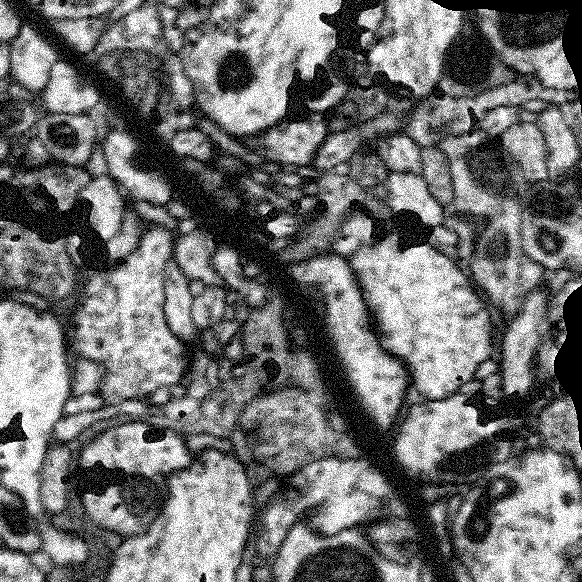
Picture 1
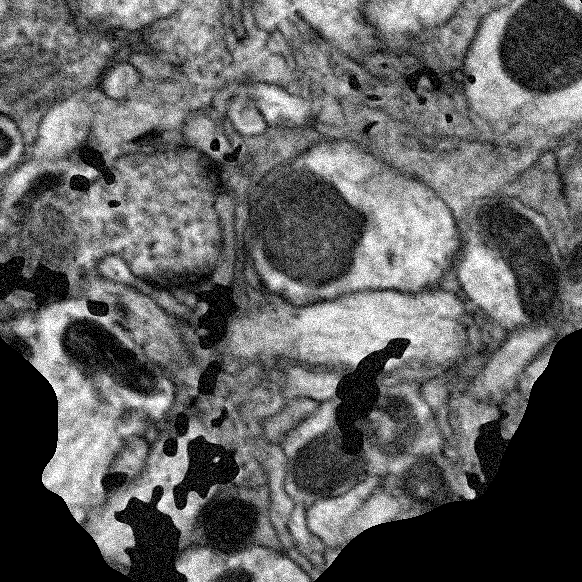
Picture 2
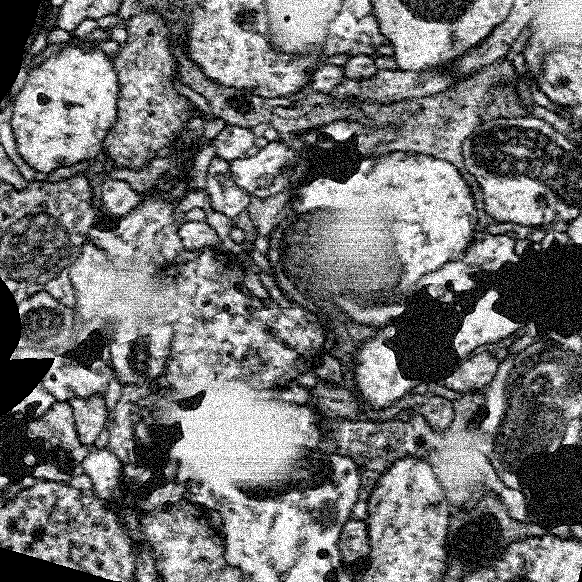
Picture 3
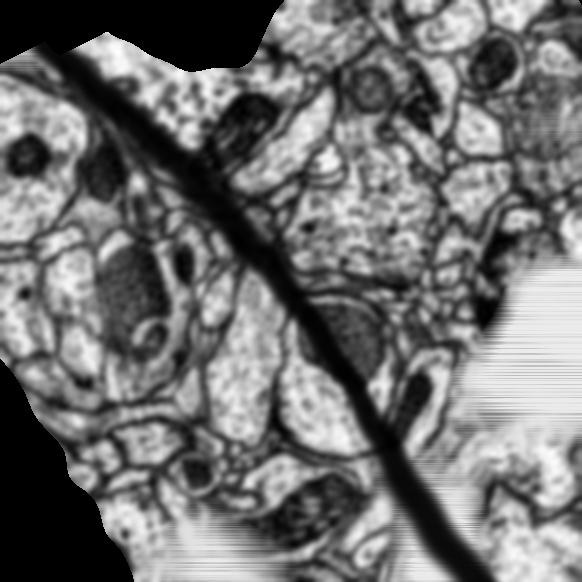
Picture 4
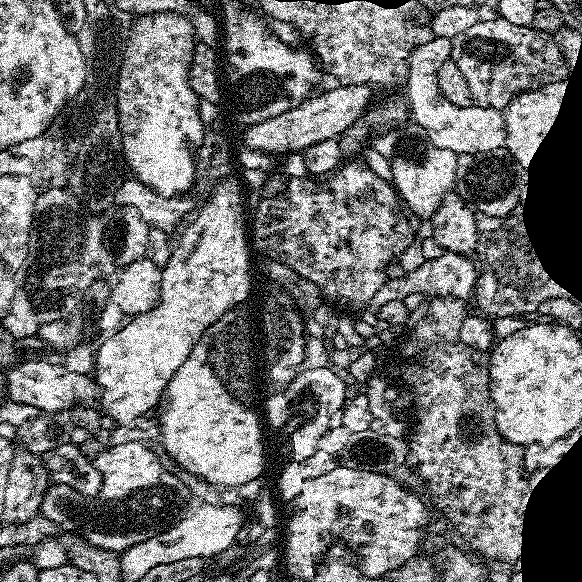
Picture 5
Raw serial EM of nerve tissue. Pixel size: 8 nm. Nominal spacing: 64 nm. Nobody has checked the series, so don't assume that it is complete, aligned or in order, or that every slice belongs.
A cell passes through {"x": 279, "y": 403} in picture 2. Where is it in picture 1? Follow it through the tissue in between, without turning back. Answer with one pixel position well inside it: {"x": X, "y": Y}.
{"x": 400, "y": 154}

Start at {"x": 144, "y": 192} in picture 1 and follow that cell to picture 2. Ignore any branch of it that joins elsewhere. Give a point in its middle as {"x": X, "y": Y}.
{"x": 34, "y": 189}

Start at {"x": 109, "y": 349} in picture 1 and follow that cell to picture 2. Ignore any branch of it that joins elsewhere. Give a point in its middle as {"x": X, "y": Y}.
{"x": 135, "y": 126}

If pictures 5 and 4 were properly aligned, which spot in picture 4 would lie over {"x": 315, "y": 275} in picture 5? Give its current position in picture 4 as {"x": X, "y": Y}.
{"x": 371, "y": 267}

